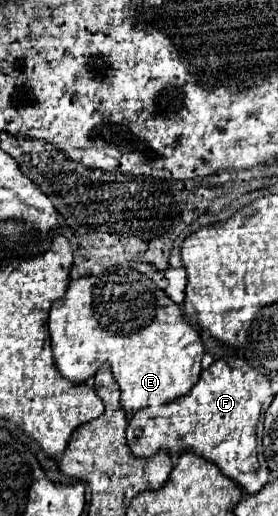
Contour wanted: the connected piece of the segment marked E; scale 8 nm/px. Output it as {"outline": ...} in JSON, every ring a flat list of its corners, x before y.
{"outline":[[115,265,101,275,71,281,67,293,57,299,49,313,49,335,55,367,71,383,87,383,103,363,109,363,113,377,121,389,121,409,127,417,147,409,173,403,185,397,201,375,201,359,205,355,199,333,183,319,183,311,161,291,149,277,129,265]]}

